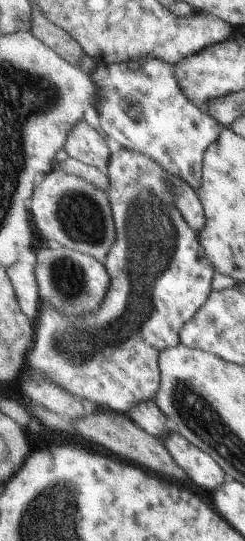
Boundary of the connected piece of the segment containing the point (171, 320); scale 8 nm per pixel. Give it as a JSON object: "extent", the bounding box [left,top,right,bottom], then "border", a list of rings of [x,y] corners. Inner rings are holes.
{"extent":[22,147,214,415],"border":[[[121,147],[110,155],[105,170],[115,226],[115,240],[106,259],[110,274],[108,293],[95,312],[79,318],[68,317],[50,304],[42,305],[36,323],[35,342],[22,376],[52,380],[80,399],[93,401],[98,408],[127,415],[136,404],[153,399],[159,382],[158,352],[178,344],[180,329],[207,301],[208,285],[214,271],[203,246],[199,244],[198,234],[176,209],[165,181],[168,173],[162,166],[145,153]]]}

